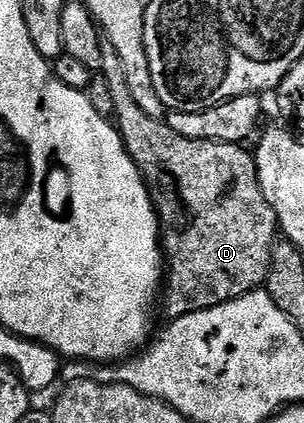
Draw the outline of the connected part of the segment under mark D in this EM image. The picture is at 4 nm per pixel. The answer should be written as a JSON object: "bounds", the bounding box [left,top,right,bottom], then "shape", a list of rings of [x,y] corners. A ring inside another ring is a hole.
{"bounds":[102,39,278,318],"shape":[[[102,39],[102,75],[109,83],[111,97],[114,98],[114,123],[120,130],[120,136],[124,140],[126,150],[130,158],[138,166],[138,170],[144,176],[144,182],[148,186],[148,192],[152,195],[152,202],[156,205],[156,215],[160,217],[160,239],[162,241],[162,251],[166,257],[166,279],[162,285],[162,304],[164,300],[164,312],[168,318],[194,314],[198,310],[210,310],[214,306],[222,306],[234,298],[242,298],[246,294],[257,291],[267,281],[268,271],[272,265],[272,252],[278,243],[278,225],[274,206],[266,202],[266,194],[262,194],[262,186],[258,182],[258,170],[256,169],[256,157],[251,151],[247,152],[244,144],[227,144],[226,142],[214,142],[213,140],[195,140],[194,138],[182,138],[164,120],[155,120],[134,102],[134,97],[130,94],[130,86],[126,86],[126,73],[122,71],[122,62],[118,58],[114,46],[110,46],[108,40]]]}

